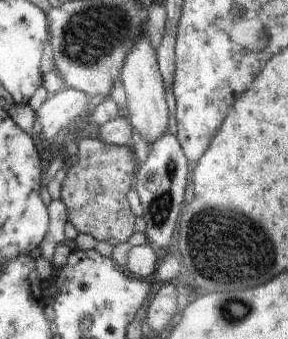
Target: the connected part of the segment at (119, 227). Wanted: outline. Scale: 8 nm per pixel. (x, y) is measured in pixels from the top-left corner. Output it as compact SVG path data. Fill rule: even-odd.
M84 138L76 140L79 152L77 164L70 165L68 176L62 185L62 200L67 206L69 221L80 234L90 234L97 241L108 242L112 247L128 243L137 231L134 210L128 204L128 192L134 186L136 160L130 147L108 145L100 138Z

